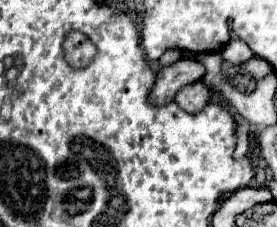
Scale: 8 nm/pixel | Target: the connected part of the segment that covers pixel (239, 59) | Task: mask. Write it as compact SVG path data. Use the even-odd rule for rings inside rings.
M231 40L222 50L222 58L234 66L246 62L253 56L253 52L248 45L240 40Z

